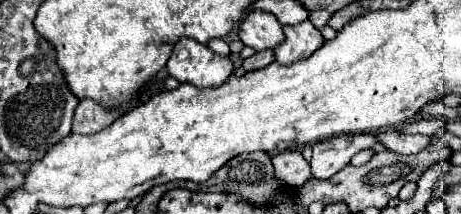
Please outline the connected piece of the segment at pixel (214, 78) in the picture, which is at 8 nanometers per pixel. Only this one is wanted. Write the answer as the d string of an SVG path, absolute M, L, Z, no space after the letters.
M179 39L165 69L179 83L217 87L223 85L233 73L233 61L213 53L207 45L201 45L195 39Z

